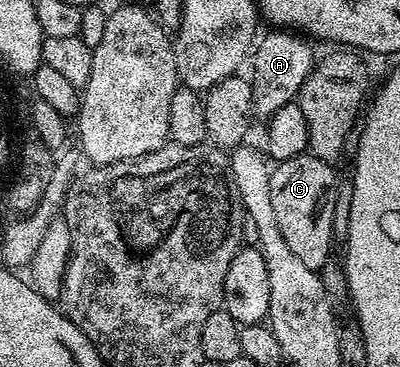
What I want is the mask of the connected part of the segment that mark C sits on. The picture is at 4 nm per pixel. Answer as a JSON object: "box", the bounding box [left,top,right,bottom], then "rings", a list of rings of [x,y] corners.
{"box":[270,151,338,271],"rings":[[[307,151],[299,157],[277,162],[270,175],[272,211],[276,211],[276,223],[280,223],[280,235],[284,243],[292,247],[292,255],[296,255],[305,266],[319,271],[332,257],[330,244],[334,241],[334,212],[338,209],[338,177],[334,174],[334,168],[331,162],[315,157]]]}

